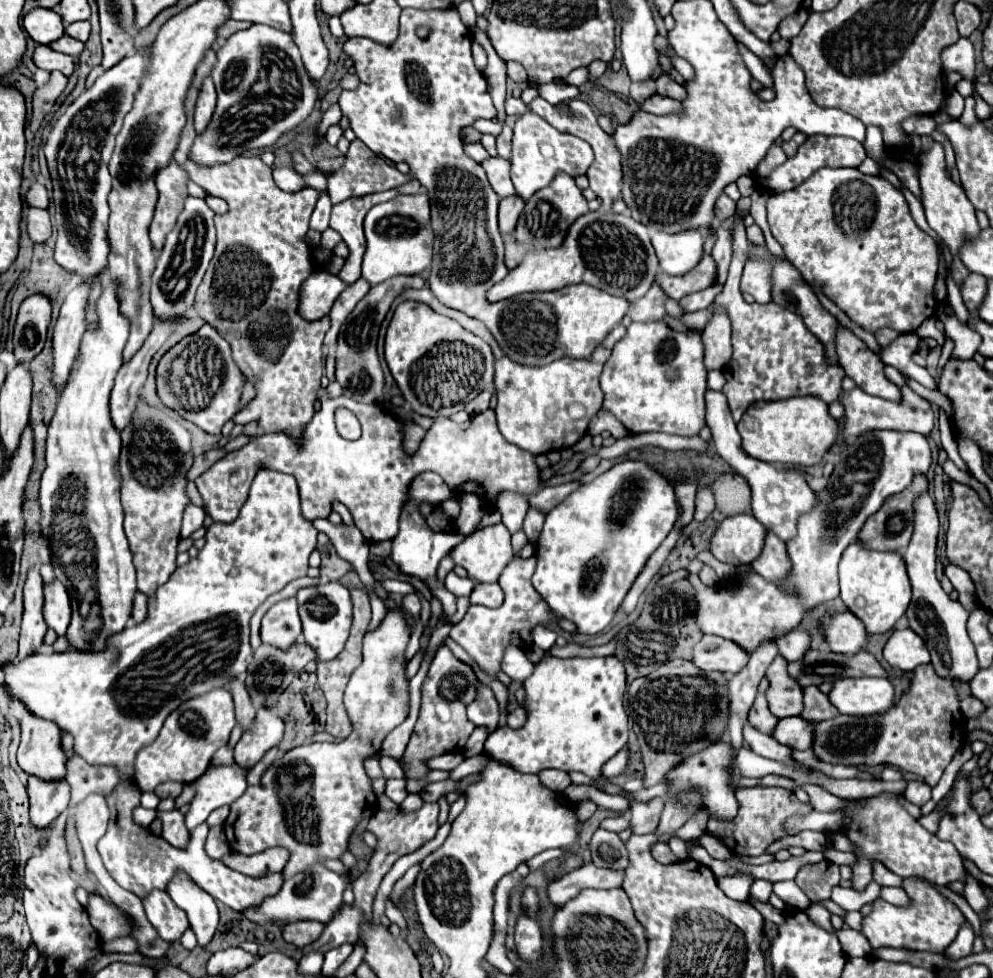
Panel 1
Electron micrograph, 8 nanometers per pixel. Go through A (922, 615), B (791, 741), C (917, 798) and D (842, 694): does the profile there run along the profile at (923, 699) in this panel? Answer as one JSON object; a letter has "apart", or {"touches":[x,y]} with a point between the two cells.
{"A":{"touches":[938,675]},"B":{"touches":[811,735]},"C":{"touches":[926,783]},"D":{"touches":[867,714]}}

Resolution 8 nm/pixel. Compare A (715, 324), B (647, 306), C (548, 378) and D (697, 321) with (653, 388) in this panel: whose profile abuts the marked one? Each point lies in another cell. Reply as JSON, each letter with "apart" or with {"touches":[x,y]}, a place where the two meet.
{"A":{"touches":[704,350]},"B":{"touches":[647,321]},"C":{"touches":[603,366]},"D":{"touches":[692,328]}}

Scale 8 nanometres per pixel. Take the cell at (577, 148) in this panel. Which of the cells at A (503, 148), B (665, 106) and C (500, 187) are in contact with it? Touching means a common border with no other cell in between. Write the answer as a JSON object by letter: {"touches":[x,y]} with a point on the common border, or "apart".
{"A":{"touches":[511,144]},"B":"apart","C":{"touches":[511,178]}}

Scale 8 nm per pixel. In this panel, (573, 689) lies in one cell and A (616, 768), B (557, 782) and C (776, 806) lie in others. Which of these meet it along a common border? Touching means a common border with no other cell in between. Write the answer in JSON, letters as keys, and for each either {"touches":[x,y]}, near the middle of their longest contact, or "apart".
{"A":{"touches":[612,757]},"B":{"touches":[553,768]},"C":"apart"}

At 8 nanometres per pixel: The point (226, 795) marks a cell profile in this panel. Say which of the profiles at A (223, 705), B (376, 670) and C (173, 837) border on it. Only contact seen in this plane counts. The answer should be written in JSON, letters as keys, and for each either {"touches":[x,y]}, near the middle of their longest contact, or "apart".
{"A":{"touches":[203,774]},"B":{"touches":[238,797]},"C":{"touches":[184,824]}}

